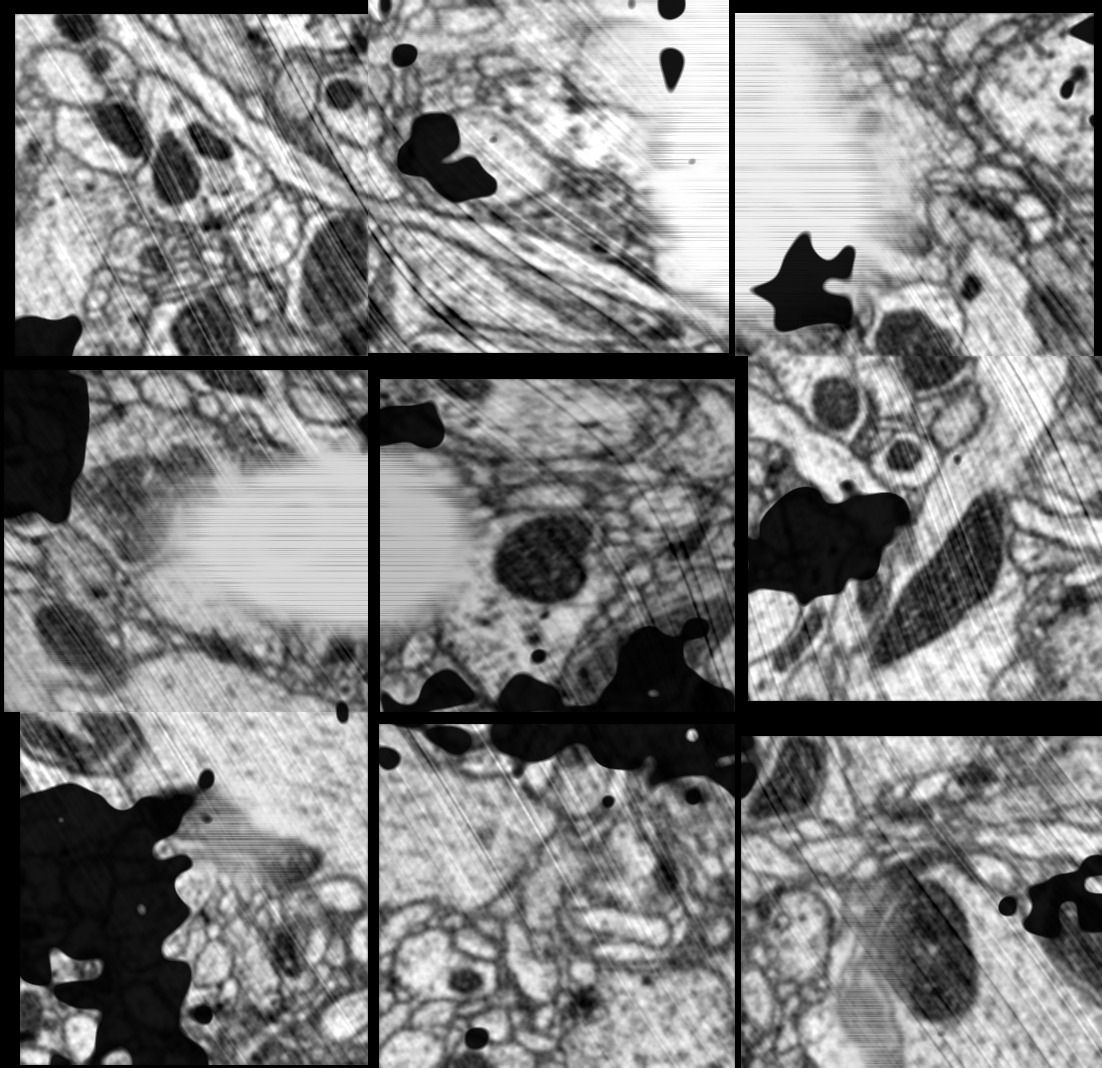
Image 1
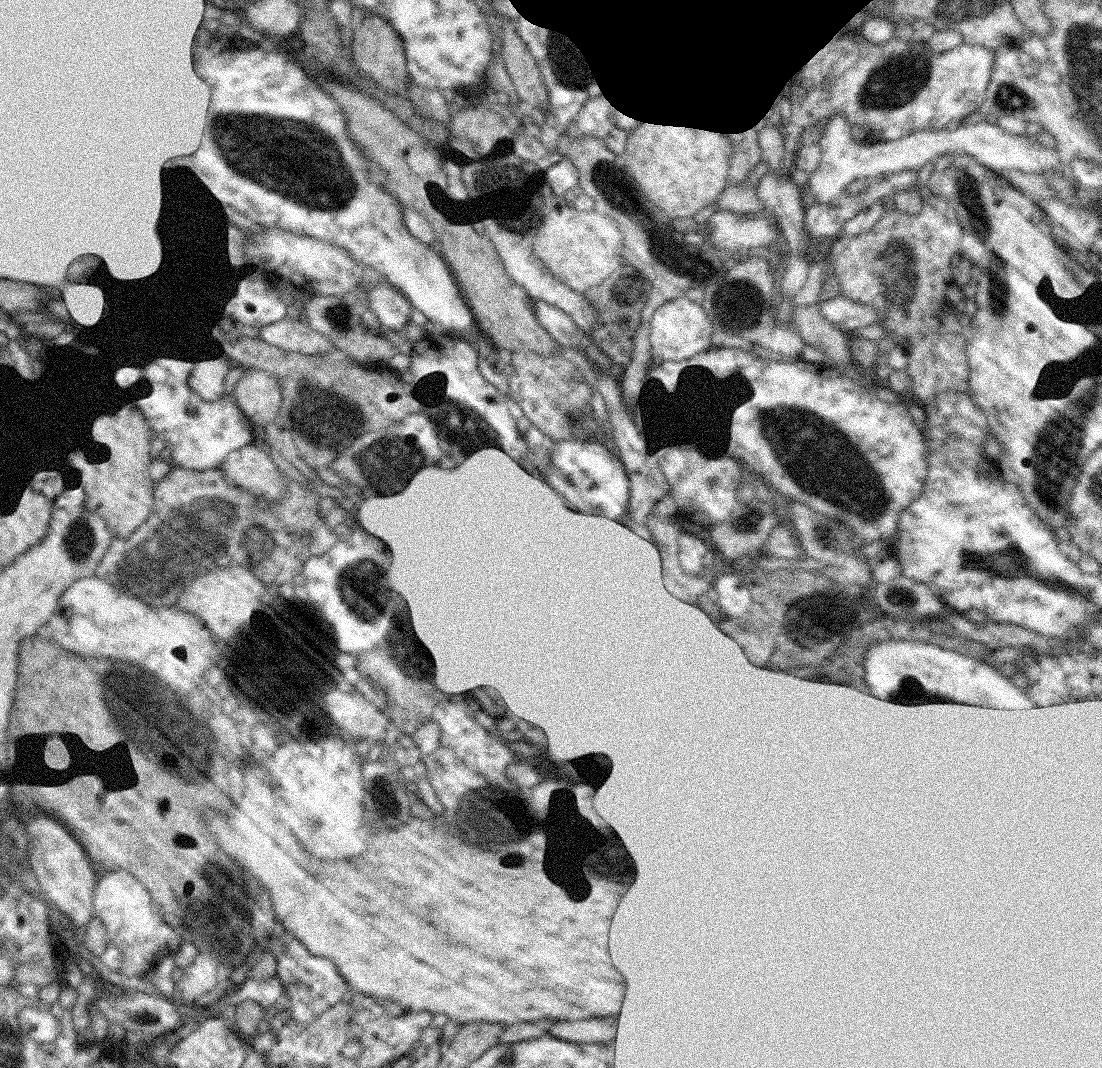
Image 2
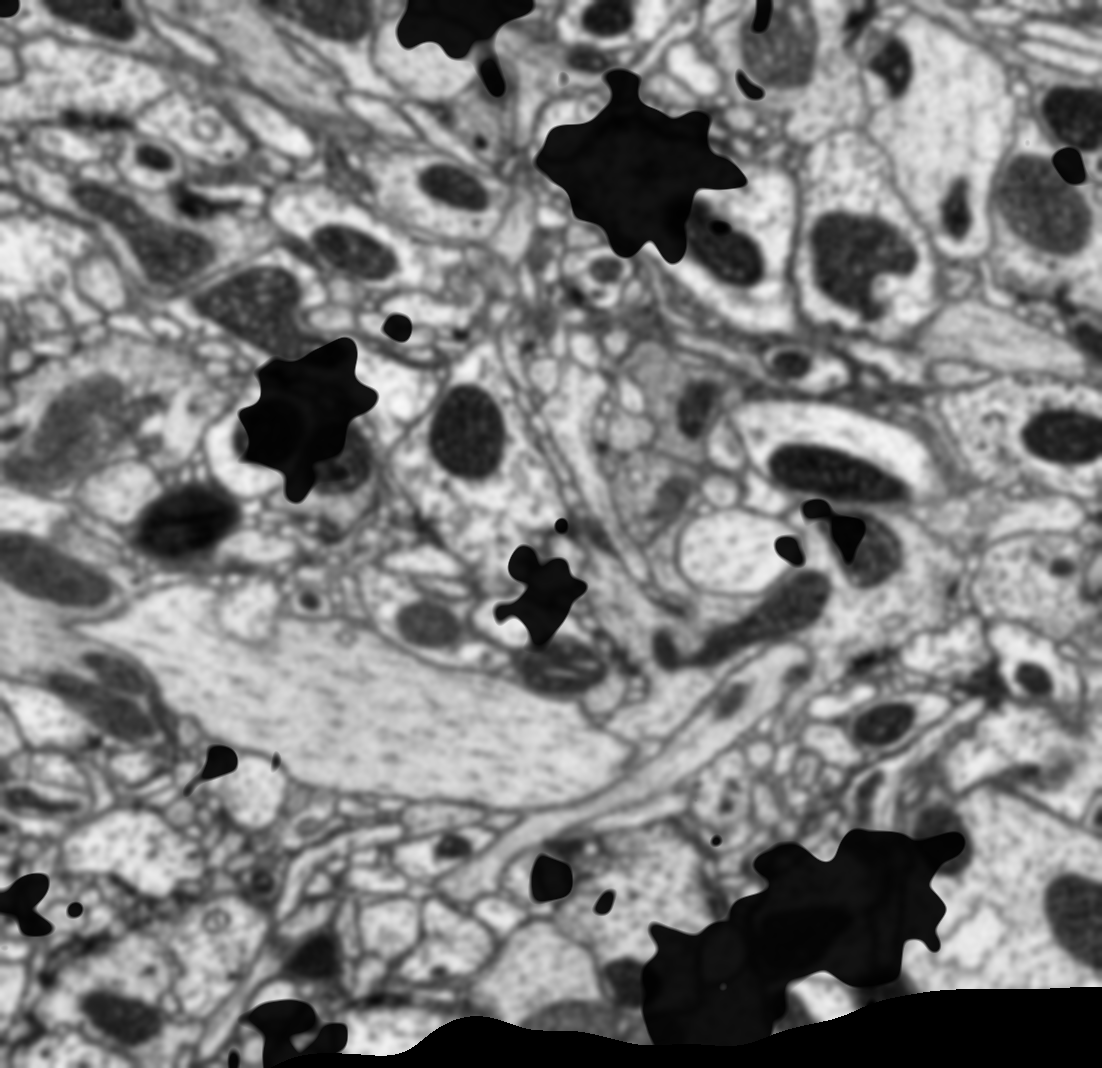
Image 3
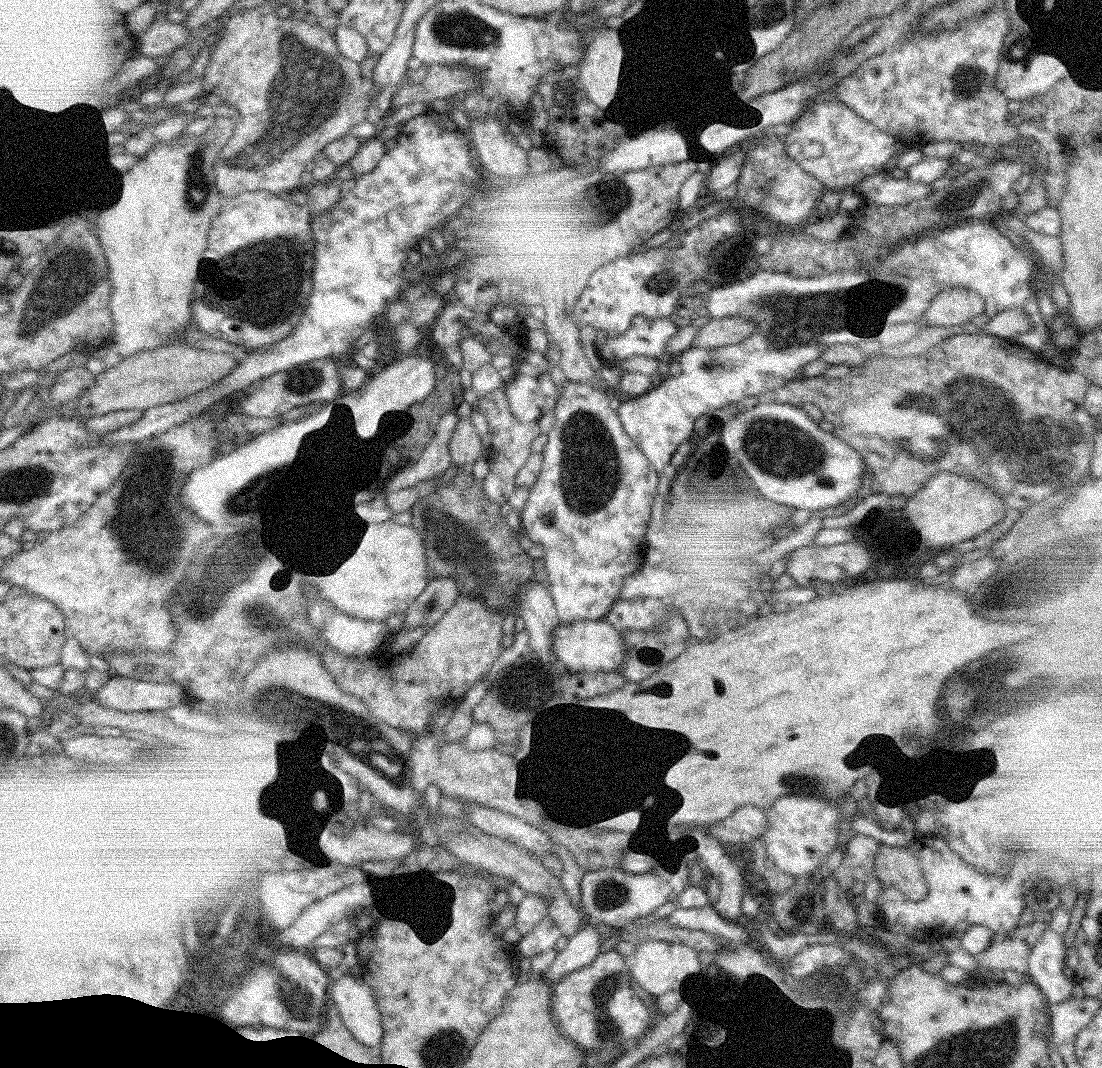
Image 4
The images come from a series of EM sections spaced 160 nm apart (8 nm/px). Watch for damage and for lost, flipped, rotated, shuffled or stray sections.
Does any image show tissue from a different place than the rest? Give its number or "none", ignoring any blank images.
none

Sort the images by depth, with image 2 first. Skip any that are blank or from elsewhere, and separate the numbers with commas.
2, 3, 4, 1

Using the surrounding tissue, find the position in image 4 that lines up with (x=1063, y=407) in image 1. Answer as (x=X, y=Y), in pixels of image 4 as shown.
(x=103, y=345)

